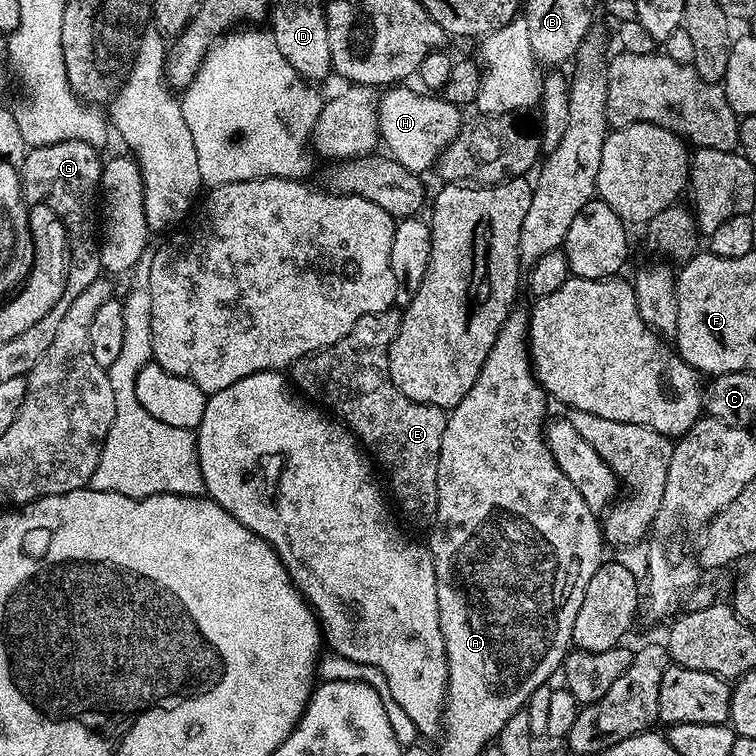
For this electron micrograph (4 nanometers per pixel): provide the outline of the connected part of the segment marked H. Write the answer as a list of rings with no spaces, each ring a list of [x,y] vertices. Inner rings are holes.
[[[392,86],[385,96],[379,97],[376,117],[380,127],[380,138],[387,155],[406,166],[406,170],[417,174],[431,169],[439,160],[441,152],[458,134],[462,123],[461,109],[446,102],[439,95],[415,92],[408,86]],[[428,95],[428,96],[423,96]]]

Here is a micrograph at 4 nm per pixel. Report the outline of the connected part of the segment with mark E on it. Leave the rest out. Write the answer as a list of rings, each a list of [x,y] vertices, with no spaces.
[[[393,306],[378,314],[366,314],[358,318],[350,334],[346,334],[346,338],[334,342],[334,346],[324,348],[321,352],[311,352],[309,356],[295,360],[290,366],[290,380],[309,401],[323,406],[329,413],[339,417],[344,427],[363,445],[367,455],[375,461],[378,468],[380,463],[381,470],[388,475],[394,504],[396,499],[395,507],[400,507],[412,520],[431,521],[436,515],[438,454],[442,450],[442,434],[446,430],[448,412],[438,406],[419,404],[406,398],[406,394],[402,394],[402,390],[394,386],[394,382],[387,374],[386,364],[382,358],[387,357],[390,346],[398,334],[401,315],[401,309]]]

